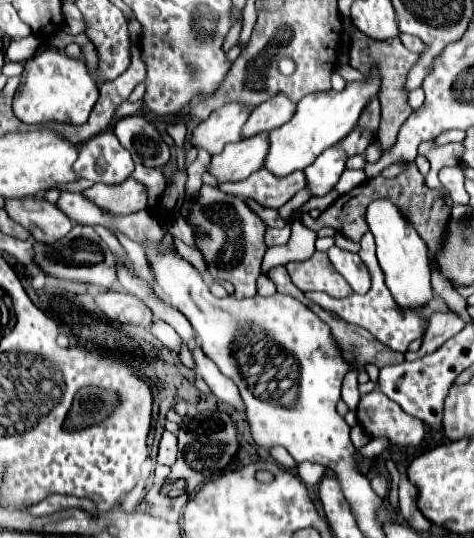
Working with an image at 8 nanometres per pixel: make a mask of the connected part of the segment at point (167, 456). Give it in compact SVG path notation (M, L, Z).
M165 430L163 436L161 436L157 462L171 466L171 464L175 462L175 456L177 456L177 436L175 436L173 432L167 432L167 430Z

